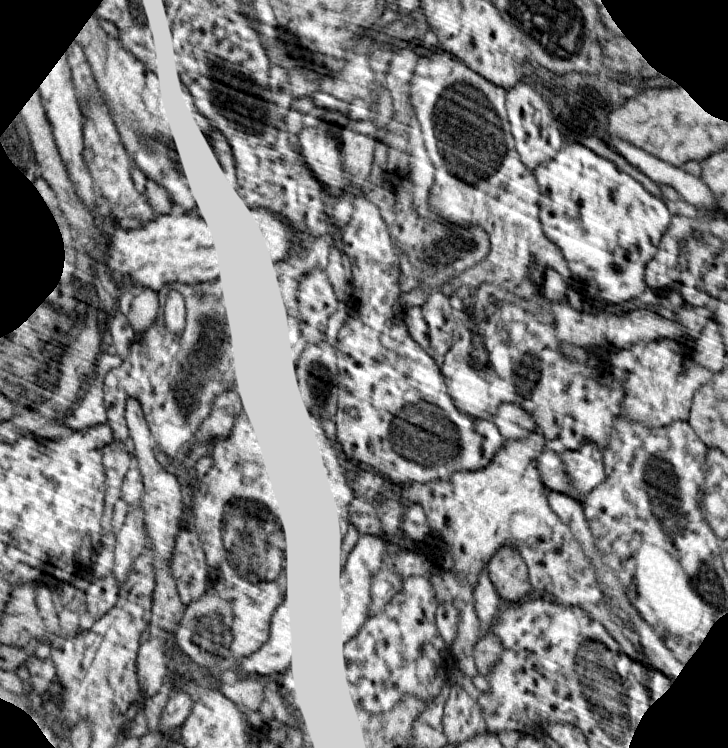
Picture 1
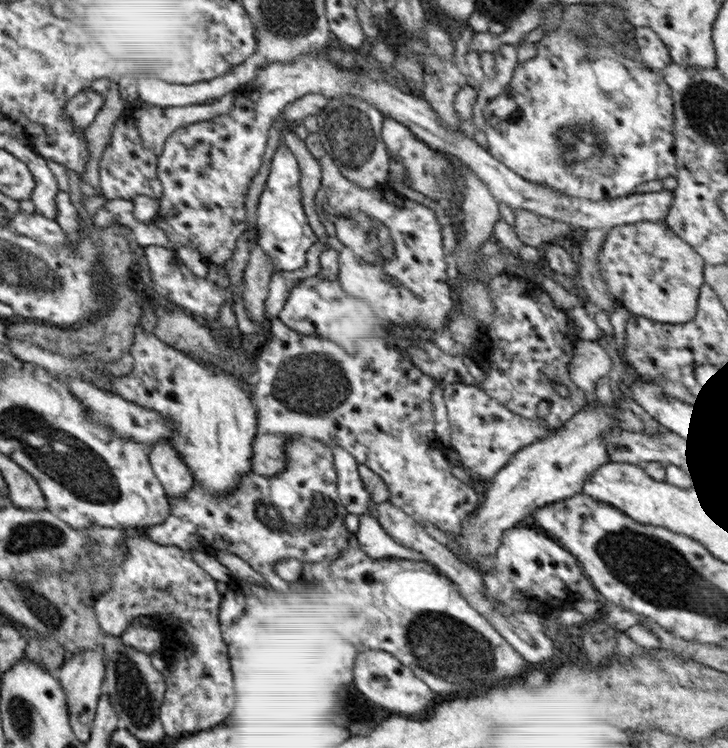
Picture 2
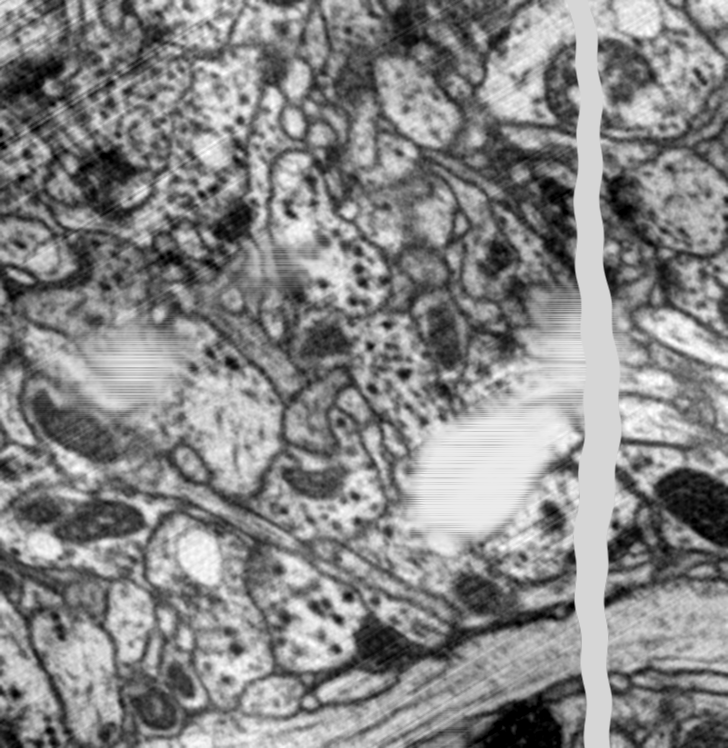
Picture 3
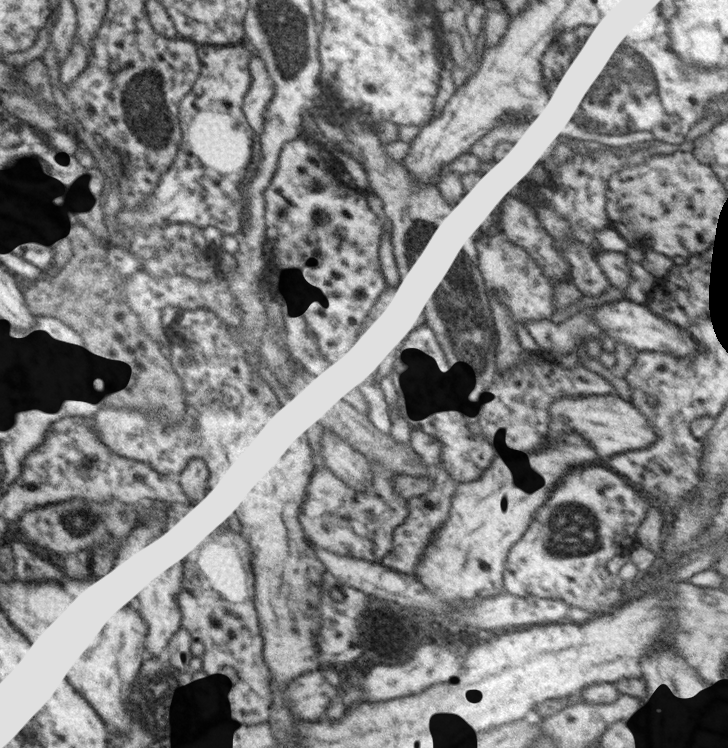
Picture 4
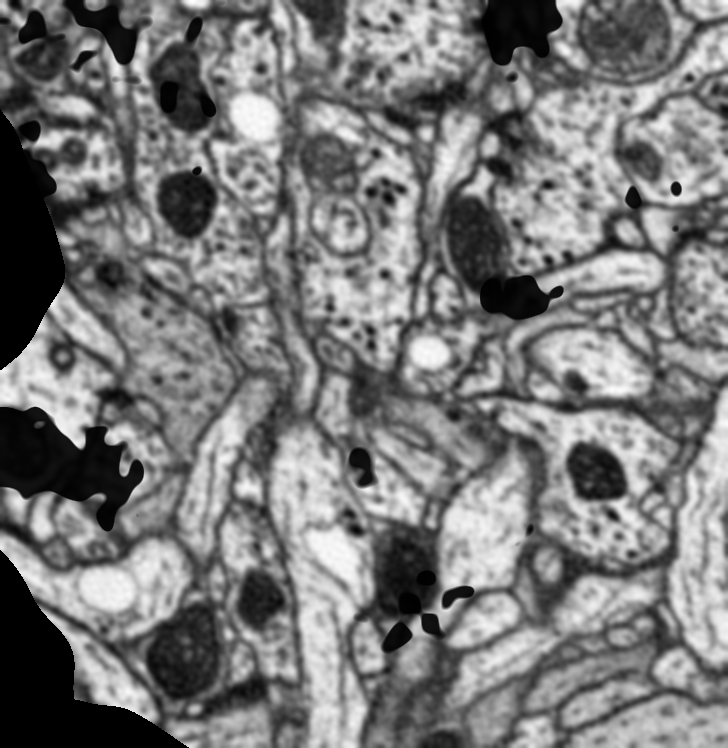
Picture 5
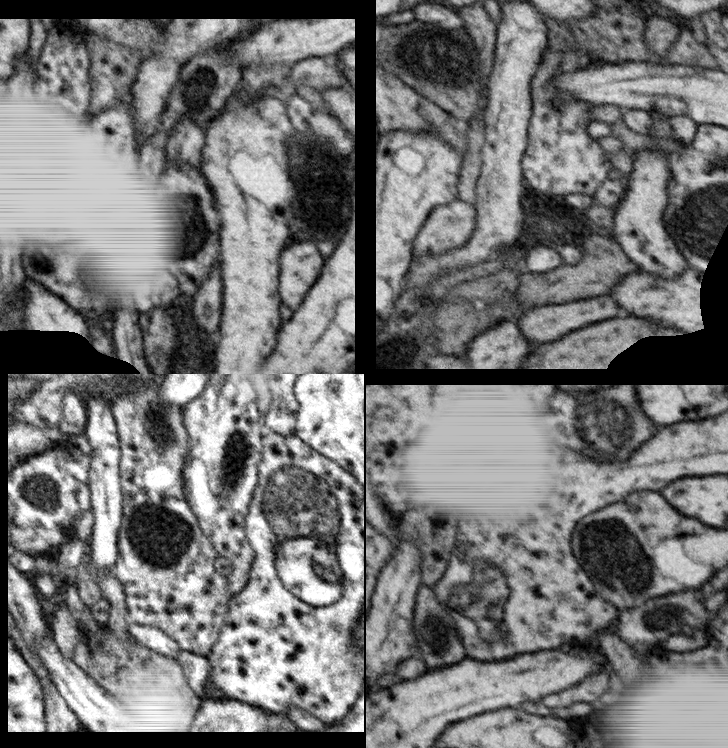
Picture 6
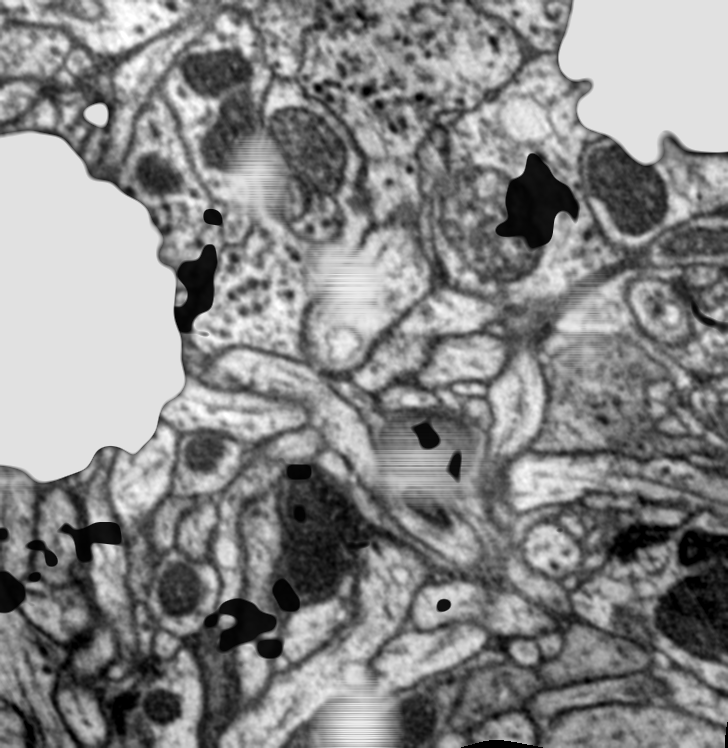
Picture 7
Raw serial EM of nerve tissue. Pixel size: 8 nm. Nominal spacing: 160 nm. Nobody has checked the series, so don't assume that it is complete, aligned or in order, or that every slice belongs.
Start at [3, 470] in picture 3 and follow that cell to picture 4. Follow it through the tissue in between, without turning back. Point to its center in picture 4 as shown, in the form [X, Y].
[72, 465]

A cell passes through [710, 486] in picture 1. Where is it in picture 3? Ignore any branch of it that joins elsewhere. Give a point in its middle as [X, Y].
[12, 380]

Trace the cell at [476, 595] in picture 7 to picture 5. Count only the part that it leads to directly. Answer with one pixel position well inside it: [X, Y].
[492, 614]

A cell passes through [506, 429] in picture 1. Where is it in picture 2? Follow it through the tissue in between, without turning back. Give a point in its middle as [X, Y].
[269, 453]

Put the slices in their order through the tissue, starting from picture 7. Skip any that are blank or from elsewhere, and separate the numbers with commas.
7, 6, 5, 4, 3, 2, 1

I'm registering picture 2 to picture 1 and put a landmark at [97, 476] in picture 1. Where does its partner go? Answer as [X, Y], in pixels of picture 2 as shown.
[534, 203]

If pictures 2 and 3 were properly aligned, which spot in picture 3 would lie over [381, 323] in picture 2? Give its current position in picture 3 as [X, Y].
[393, 277]

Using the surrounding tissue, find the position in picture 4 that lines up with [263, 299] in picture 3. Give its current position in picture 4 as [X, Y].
[263, 290]

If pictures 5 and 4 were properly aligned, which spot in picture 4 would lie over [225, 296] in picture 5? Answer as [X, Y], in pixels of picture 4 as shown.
[184, 320]

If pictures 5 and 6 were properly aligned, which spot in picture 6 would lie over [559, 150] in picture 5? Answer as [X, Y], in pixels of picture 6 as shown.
[527, 540]

